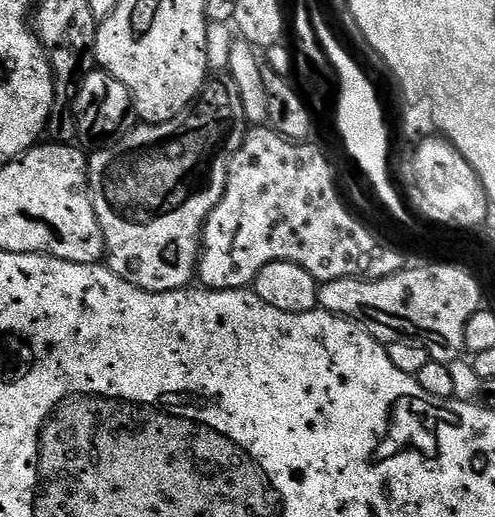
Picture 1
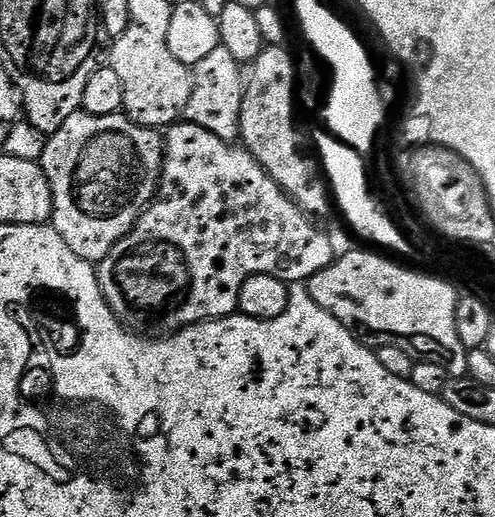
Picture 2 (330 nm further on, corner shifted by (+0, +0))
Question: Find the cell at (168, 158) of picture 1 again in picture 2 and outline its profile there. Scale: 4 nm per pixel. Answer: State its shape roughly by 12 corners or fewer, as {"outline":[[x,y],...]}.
{"outline":[[75,112],[38,161],[94,266],[156,199],[164,141]]}

